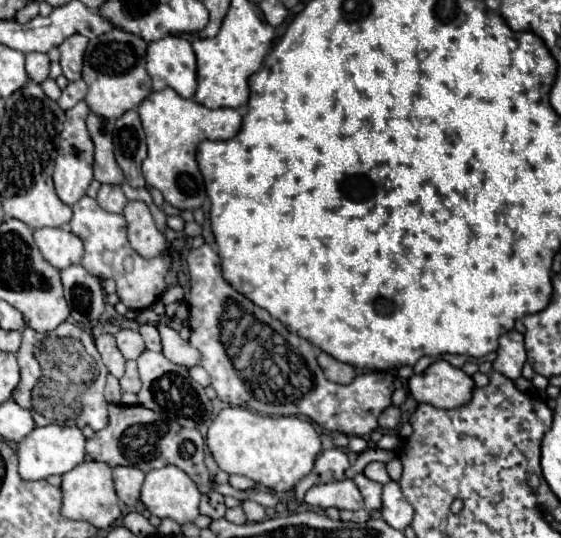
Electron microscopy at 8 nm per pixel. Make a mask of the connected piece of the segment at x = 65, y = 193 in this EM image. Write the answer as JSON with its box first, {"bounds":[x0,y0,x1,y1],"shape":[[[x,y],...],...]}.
{"bounds":[53,101,93,205],"shape":[[[85,101],[77,103],[73,109],[69,109],[65,113],[65,129],[61,133],[59,155],[55,159],[55,171],[53,171],[55,191],[65,205],[77,203],[77,199],[81,199],[85,195],[85,191],[93,179],[93,141],[89,137],[87,127],[85,127],[87,113],[89,113],[89,107]]]}

